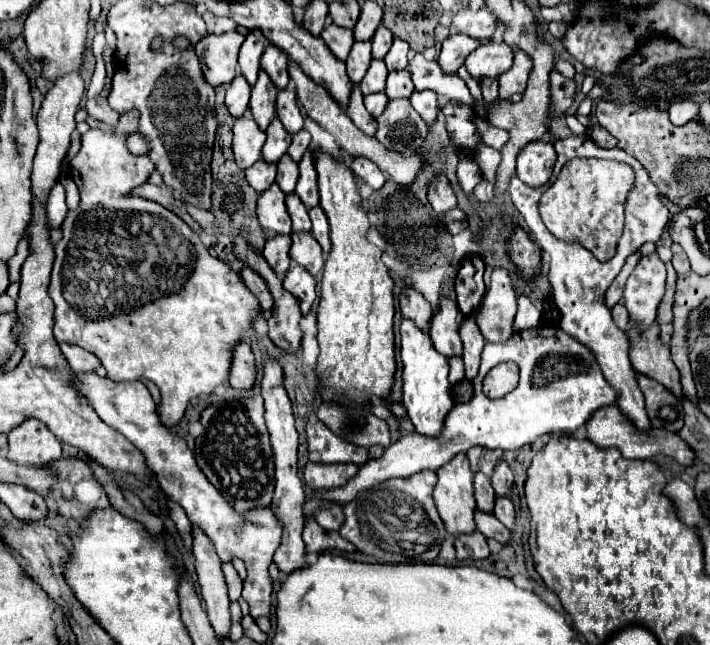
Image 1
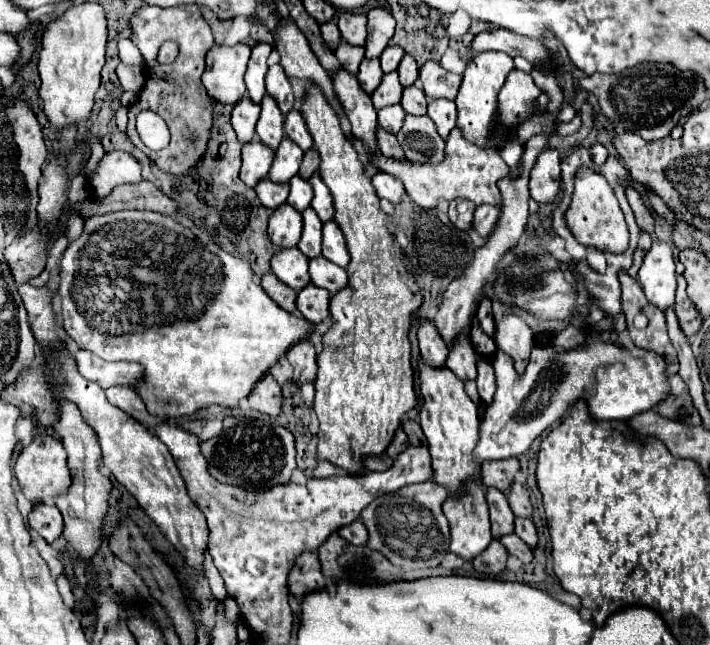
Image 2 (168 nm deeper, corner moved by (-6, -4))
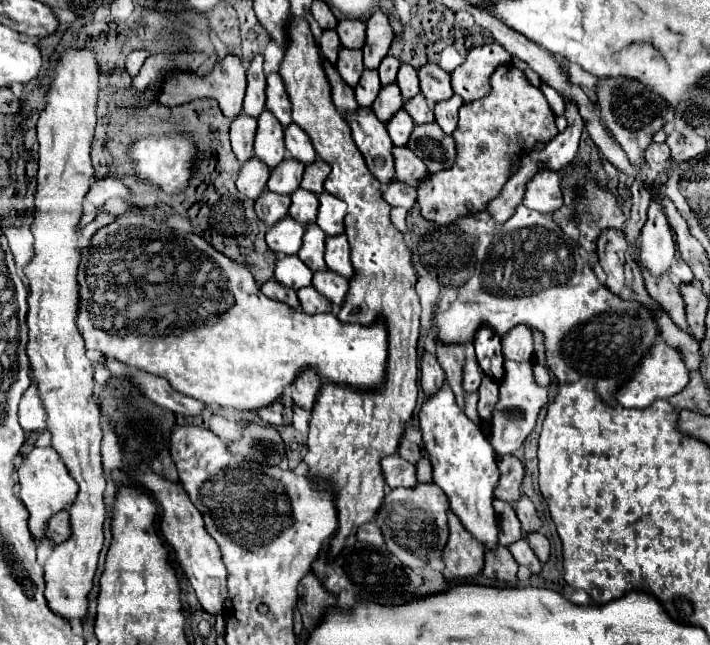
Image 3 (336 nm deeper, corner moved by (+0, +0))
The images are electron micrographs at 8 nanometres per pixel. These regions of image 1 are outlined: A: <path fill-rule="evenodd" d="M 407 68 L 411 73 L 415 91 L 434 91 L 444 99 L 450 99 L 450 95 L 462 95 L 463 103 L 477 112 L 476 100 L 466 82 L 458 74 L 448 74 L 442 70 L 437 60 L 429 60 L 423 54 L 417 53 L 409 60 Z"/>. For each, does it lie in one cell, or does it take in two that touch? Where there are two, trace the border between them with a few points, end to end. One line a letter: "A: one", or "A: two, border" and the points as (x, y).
A: one

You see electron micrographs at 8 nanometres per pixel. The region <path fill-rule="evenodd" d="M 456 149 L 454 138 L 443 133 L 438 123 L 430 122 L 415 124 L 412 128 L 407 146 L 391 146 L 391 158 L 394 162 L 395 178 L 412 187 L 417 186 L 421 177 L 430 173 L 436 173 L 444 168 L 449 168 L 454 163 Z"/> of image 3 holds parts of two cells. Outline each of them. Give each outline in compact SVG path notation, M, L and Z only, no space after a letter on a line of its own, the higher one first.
M435 122L415 124L407 138L407 149L422 160L430 173L449 168L456 157L454 138L443 133Z
M391 146L391 158L394 162L395 178L412 187L417 186L421 177L429 173L420 158L407 149L407 146Z

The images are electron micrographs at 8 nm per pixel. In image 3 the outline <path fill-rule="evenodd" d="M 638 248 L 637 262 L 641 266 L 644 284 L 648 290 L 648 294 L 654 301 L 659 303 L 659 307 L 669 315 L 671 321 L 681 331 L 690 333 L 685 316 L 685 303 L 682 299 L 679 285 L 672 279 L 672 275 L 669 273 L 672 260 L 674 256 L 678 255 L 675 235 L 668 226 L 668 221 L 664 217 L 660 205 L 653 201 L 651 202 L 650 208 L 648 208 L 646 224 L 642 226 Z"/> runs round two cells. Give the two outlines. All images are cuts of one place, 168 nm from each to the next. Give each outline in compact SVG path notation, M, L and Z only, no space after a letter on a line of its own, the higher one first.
M651 202L646 224L642 226L639 238L637 262L650 276L665 276L670 271L674 256L678 255L675 235L660 205Z
M641 268L644 284L648 294L659 303L659 307L669 315L672 322L685 333L689 332L689 325L685 316L685 303L679 290L679 285L668 272L665 276L650 276Z

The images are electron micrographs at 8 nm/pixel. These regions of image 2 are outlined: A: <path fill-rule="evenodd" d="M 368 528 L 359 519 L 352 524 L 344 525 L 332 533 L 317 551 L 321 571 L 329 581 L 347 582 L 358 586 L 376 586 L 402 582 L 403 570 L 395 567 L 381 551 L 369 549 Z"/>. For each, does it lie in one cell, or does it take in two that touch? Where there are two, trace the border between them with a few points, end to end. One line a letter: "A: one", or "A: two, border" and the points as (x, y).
A: two, border (336, 532), (352, 545), (366, 546)

